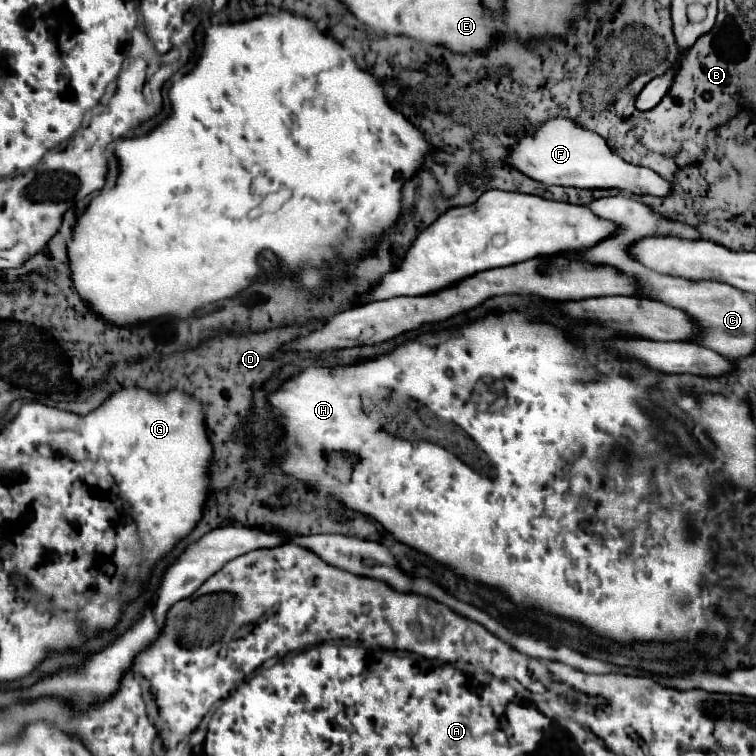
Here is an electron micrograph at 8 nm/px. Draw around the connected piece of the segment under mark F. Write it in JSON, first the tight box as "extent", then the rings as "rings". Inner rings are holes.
{"extent":[509,118,673,198],"rings":[[[569,118],[549,120],[533,136],[525,136],[509,156],[509,164],[523,174],[527,174],[533,180],[555,184],[555,186],[575,186],[575,188],[619,188],[627,194],[649,194],[657,198],[665,198],[673,194],[673,184],[665,178],[661,178],[657,172],[633,166],[625,160],[621,160],[613,150],[607,146],[607,142],[579,124],[575,124]]]}

